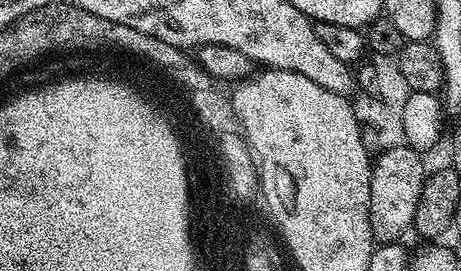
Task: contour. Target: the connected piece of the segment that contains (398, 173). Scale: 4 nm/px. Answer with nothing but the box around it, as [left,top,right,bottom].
[370,145,426,244]

